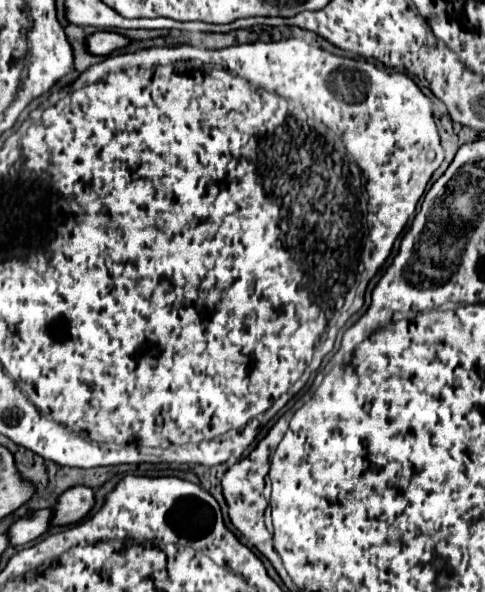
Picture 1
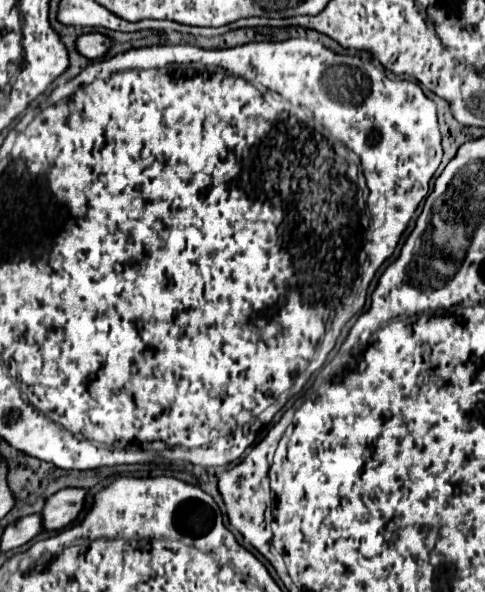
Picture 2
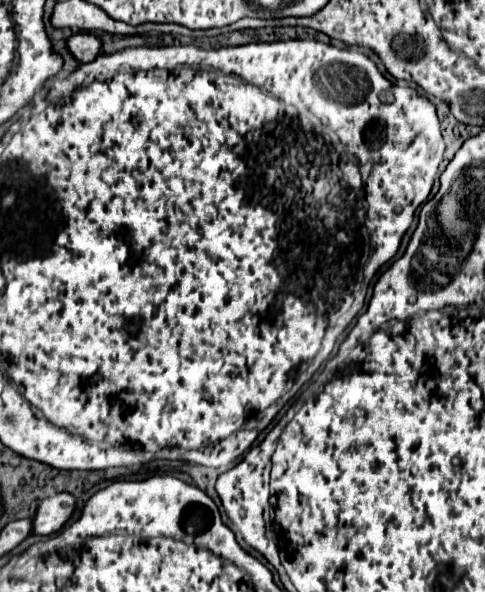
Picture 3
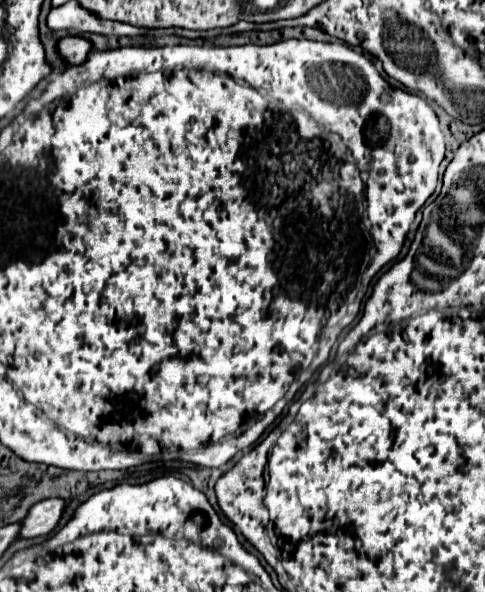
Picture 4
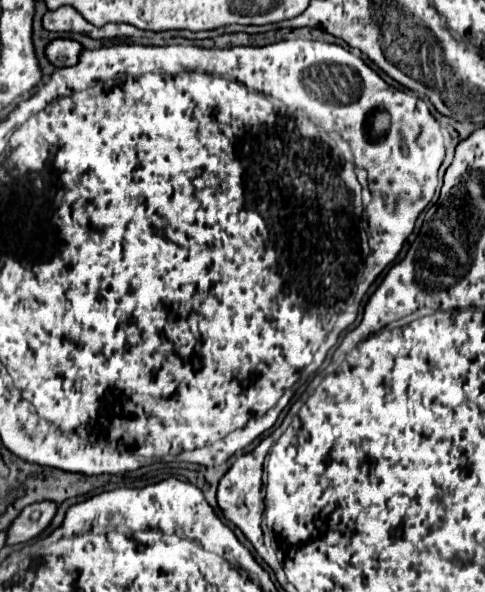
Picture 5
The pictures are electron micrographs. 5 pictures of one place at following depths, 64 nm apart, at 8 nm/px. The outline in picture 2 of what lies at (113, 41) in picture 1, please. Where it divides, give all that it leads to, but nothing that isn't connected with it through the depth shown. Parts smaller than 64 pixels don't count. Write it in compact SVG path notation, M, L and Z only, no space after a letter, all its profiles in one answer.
M90 32L90 34L80 34L76 38L76 50L88 58L88 60L98 60L106 54L110 46L110 40L98 32Z

